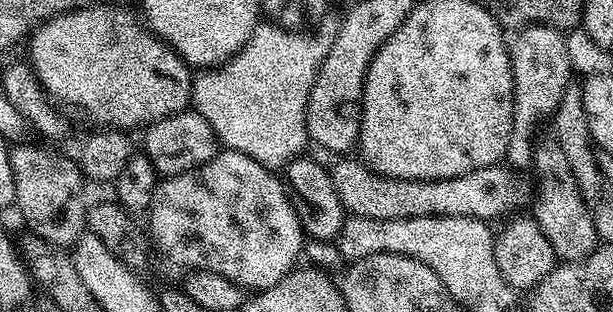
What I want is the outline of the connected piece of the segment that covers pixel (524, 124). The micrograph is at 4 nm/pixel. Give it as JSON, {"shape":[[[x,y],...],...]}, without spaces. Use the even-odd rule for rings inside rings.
{"shape":[[[525,26],[523,30],[519,31],[515,35],[516,39],[511,39],[510,42],[510,57],[512,60],[512,85],[513,85],[513,104],[512,104],[512,112],[513,112],[513,121],[512,121],[512,130],[510,134],[510,140],[507,142],[507,152],[505,154],[504,160],[505,163],[511,167],[512,170],[519,170],[521,172],[527,171],[532,165],[534,160],[534,152],[535,152],[535,138],[532,140],[535,132],[536,132],[536,124],[539,122],[539,120],[544,119],[544,121],[551,117],[552,114],[555,113],[555,110],[558,106],[558,104],[562,100],[562,96],[565,95],[565,90],[568,87],[568,85],[571,85],[572,78],[570,78],[572,74],[572,54],[570,51],[568,51],[568,42],[563,33],[561,31],[558,31],[554,29],[553,26]]]}

